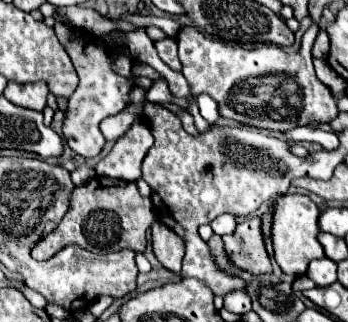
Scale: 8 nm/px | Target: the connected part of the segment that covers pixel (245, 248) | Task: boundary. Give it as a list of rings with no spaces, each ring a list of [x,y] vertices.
[[[245,216],[237,222],[233,234],[223,236],[227,258],[241,270],[247,270],[251,276],[271,274],[271,260],[265,250],[265,240],[261,232],[259,216]]]

